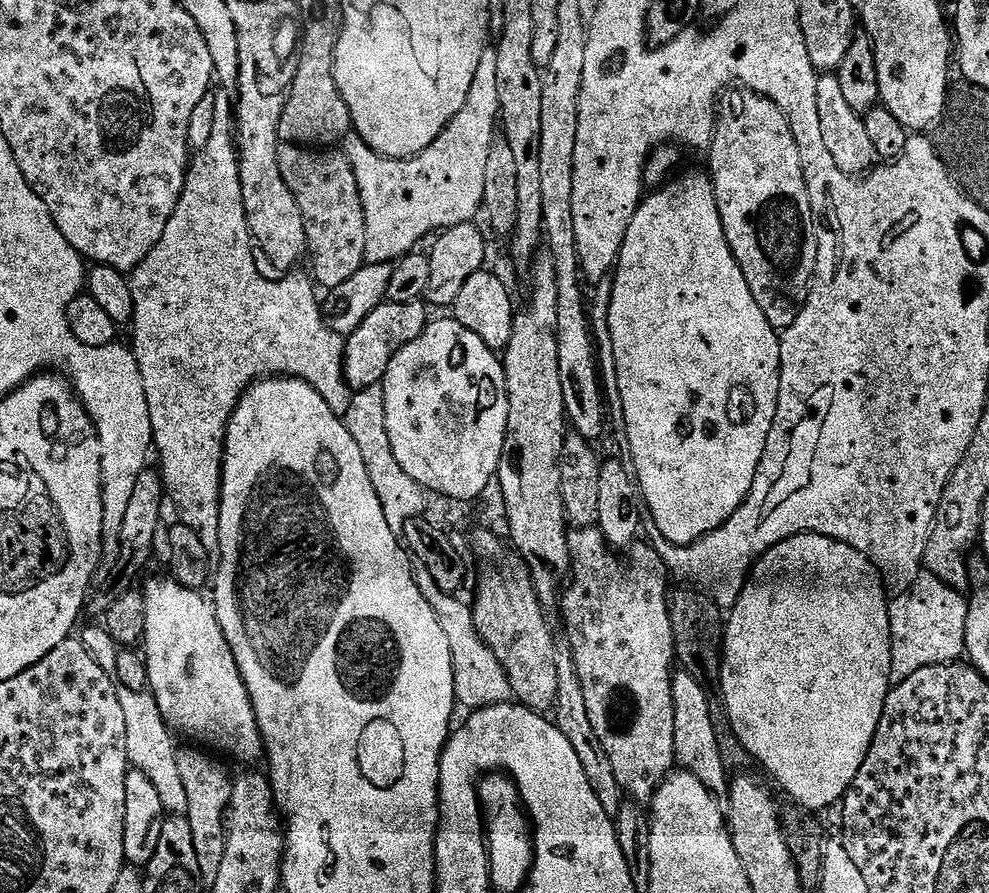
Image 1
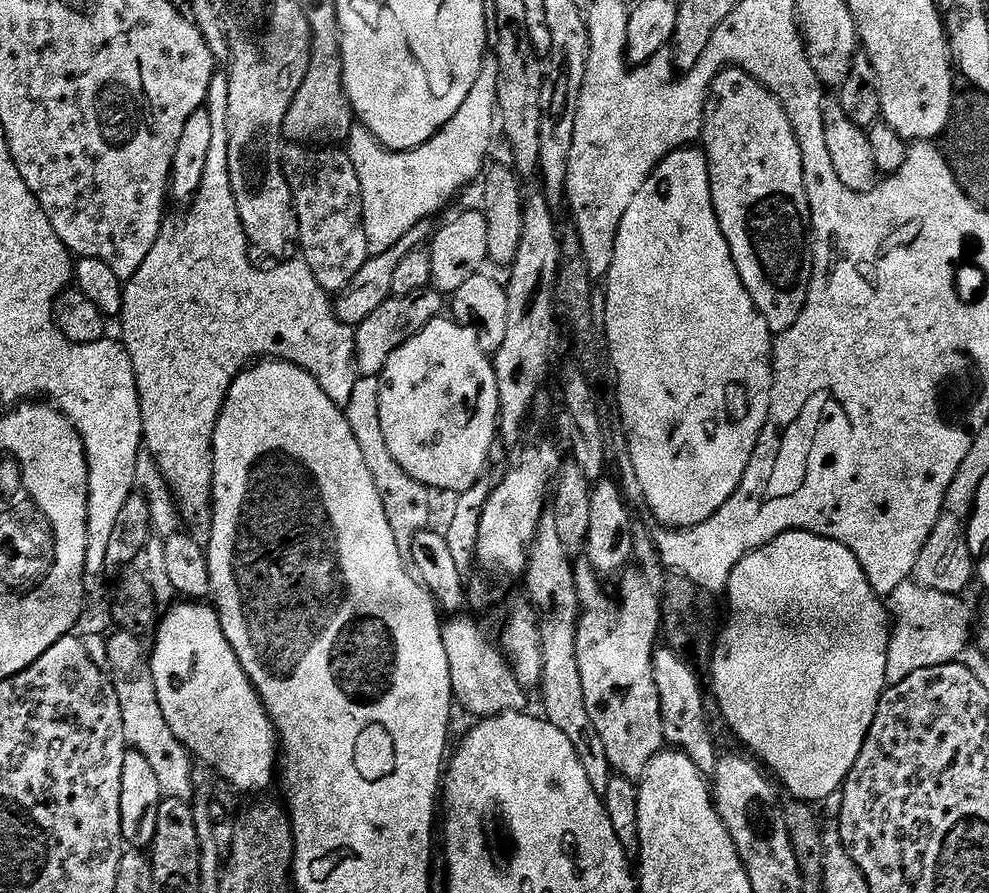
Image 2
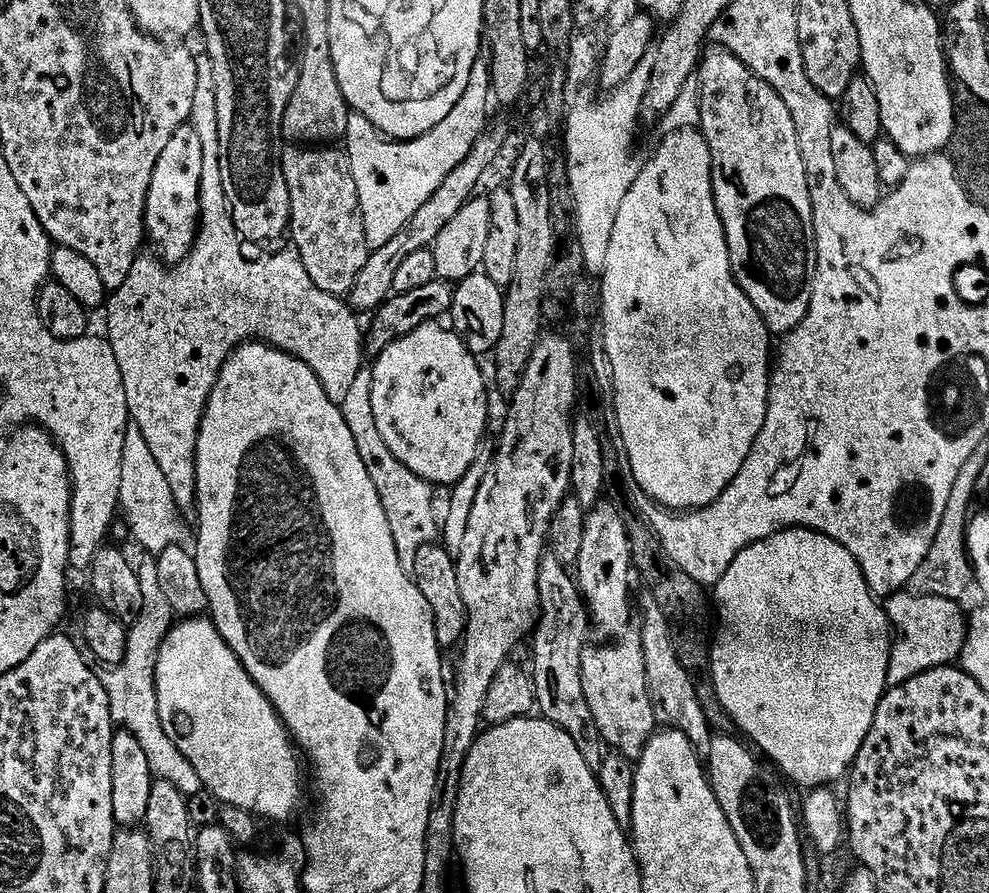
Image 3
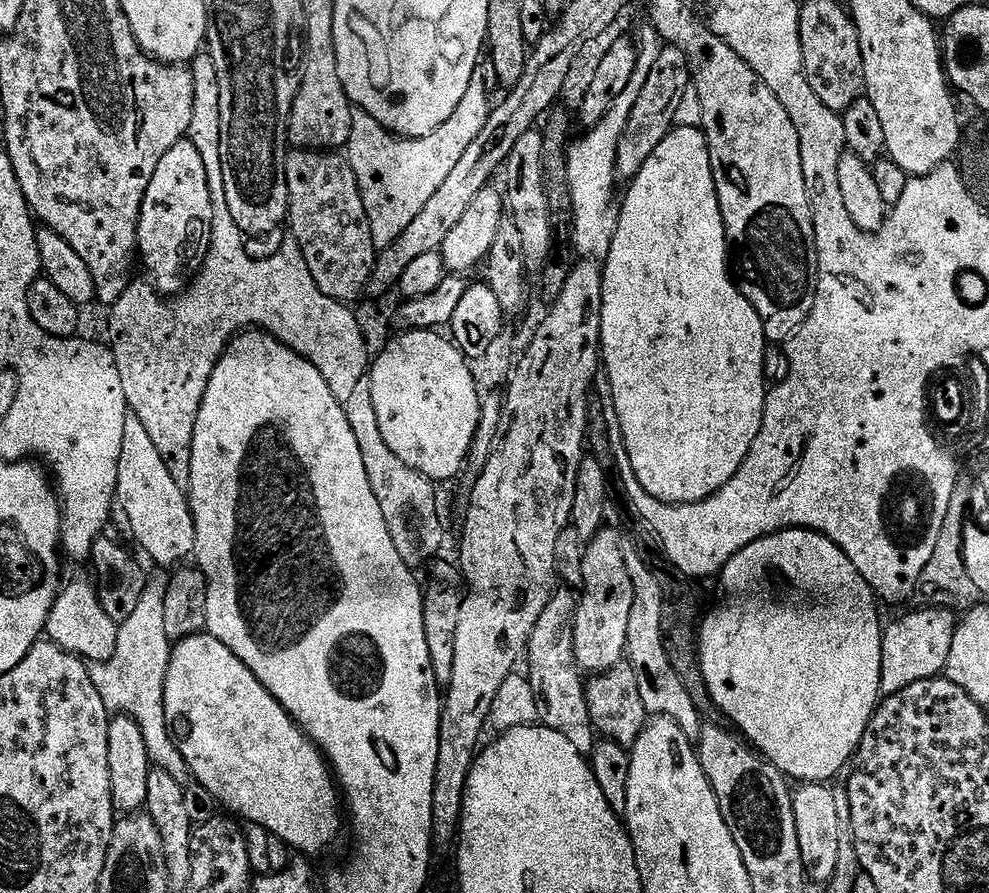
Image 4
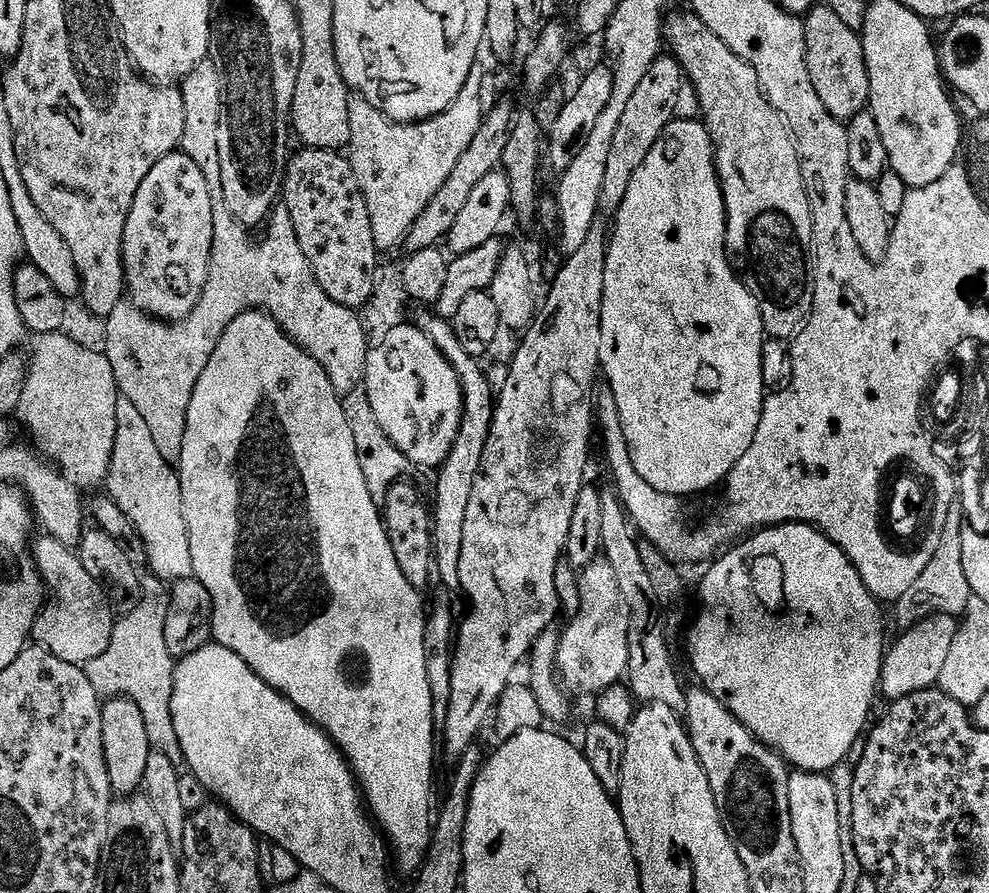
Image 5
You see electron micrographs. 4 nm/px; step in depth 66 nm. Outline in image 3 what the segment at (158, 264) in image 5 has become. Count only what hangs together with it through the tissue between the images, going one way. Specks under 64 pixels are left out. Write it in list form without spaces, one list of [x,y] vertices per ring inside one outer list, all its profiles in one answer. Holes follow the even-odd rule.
[[[185,126],[176,131],[174,138],[170,138],[162,158],[158,160],[158,166],[154,168],[144,211],[144,226],[147,239],[160,247],[159,255],[165,261],[185,260],[196,247],[196,238],[202,227],[203,157],[202,138],[198,138],[191,126]]]

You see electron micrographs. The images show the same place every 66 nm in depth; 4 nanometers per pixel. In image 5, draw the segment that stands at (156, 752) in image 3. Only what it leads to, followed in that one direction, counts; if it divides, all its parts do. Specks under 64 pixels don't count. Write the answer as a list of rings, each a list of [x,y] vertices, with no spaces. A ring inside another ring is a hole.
[[[151,574],[145,575],[142,580],[142,595],[138,606],[134,606],[134,610],[130,610],[115,621],[110,646],[106,646],[106,650],[102,650],[102,654],[98,654],[98,658],[83,665],[83,670],[90,678],[90,686],[94,686],[94,690],[101,698],[125,696],[127,700],[132,700],[134,706],[138,706],[138,710],[142,712],[142,722],[146,722],[146,734],[150,734],[153,749],[166,754],[166,758],[170,758],[170,762],[174,762],[176,768],[183,769],[185,767],[184,755],[182,754],[182,746],[178,746],[178,734],[174,734],[174,722],[170,710],[176,664],[170,650],[166,650],[167,613],[168,592],[165,581]]]

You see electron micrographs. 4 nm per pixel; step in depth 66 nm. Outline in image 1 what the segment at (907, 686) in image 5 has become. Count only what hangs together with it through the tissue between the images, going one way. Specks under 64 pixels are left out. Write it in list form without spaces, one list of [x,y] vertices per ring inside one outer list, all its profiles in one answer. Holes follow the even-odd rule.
[[[921,574],[916,581],[899,593],[891,601],[890,630],[892,631],[892,674],[893,677],[903,678],[935,664],[951,664],[959,661],[965,655],[964,639],[966,638],[966,614],[968,602],[963,591],[951,588],[938,578]]]

